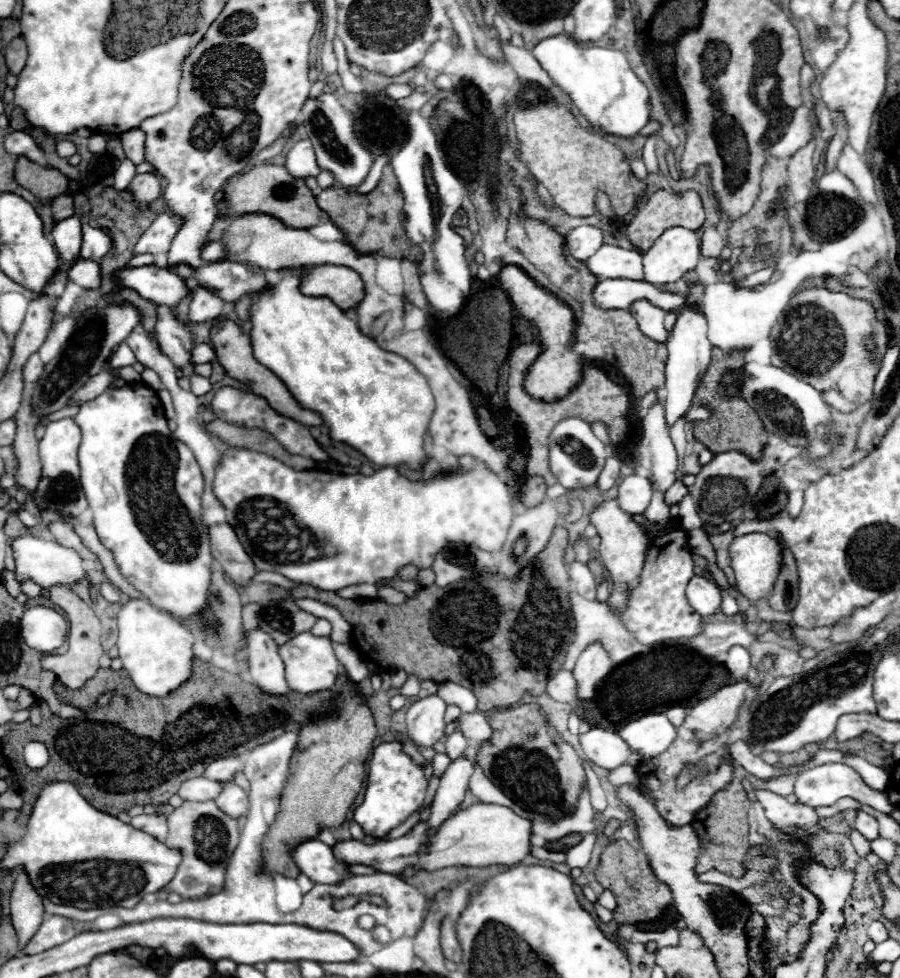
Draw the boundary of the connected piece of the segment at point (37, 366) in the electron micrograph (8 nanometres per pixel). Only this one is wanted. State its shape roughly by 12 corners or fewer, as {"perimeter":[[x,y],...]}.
{"perimeter":[[31,354],[23,366],[23,380],[37,382],[43,374],[39,354]]}

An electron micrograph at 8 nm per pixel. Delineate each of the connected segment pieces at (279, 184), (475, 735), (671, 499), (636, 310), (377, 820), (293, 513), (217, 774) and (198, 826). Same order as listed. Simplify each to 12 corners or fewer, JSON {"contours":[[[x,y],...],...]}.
{"contours":[[[255,164],[231,176],[221,218],[263,212],[289,228],[329,220],[305,180]],[[483,712],[461,714],[445,726],[445,736],[459,730],[469,744],[491,736]],[[675,482],[665,492],[669,506],[677,504],[689,490],[683,482]],[[635,300],[629,312],[645,336],[665,342],[665,312],[649,300]],[[399,742],[373,750],[353,820],[369,836],[405,822],[427,778]],[[227,448],[257,570],[341,590],[501,550],[505,478],[297,472]],[[217,758],[207,764],[203,776],[229,782],[243,768],[239,758]],[[213,800],[167,816],[165,844],[181,852],[163,888],[185,900],[225,888],[237,820]]]}

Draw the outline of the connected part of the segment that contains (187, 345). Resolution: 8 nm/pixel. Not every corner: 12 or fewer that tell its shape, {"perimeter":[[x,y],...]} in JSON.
{"perimeter":[[169,306],[157,308],[155,338],[181,370],[191,368],[191,334]]}

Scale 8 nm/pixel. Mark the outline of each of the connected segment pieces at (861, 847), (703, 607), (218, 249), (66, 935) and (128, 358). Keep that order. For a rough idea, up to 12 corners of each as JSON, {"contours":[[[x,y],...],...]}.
{"contours":[[[857,830],[851,832],[851,842],[859,856],[871,854],[871,842]],[[703,576],[687,584],[687,600],[701,616],[721,608],[719,588]],[[209,242],[201,256],[205,262],[219,262],[229,256],[221,242]],[[47,916],[23,954],[37,954],[71,940],[73,920]],[[123,344],[109,358],[115,368],[137,362],[131,348]]]}

